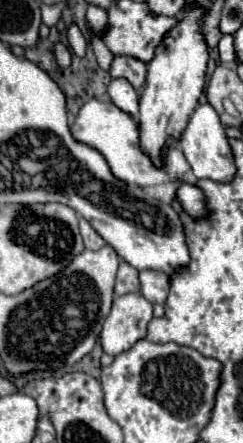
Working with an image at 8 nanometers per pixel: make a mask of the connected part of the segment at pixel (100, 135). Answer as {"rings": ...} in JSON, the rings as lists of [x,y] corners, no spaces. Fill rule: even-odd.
{"rings":[[[90,99],[88,103],[84,103],[84,107],[80,109],[74,125],[72,125],[72,137],[96,151],[100,151],[104,155],[104,159],[110,165],[110,171],[116,179],[124,181],[124,183],[134,183],[138,187],[148,187],[148,185],[160,185],[166,181],[182,181],[184,173],[190,169],[186,163],[186,157],[180,149],[168,149],[166,157],[164,157],[164,167],[156,169],[152,165],[152,161],[148,159],[148,155],[142,153],[140,143],[138,143],[138,125],[132,121],[132,117],[128,117],[128,113],[116,109],[110,101],[98,101],[98,99]]]}

